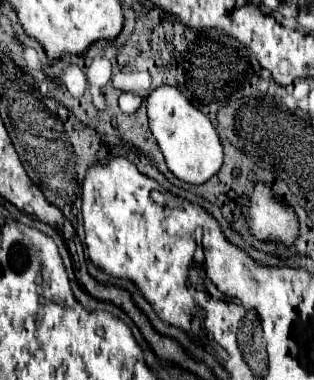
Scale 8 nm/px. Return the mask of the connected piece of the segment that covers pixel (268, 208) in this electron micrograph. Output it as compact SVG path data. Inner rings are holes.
M268 183L254 187L246 223L256 239L280 239L286 245L290 245L298 233L296 213L270 195Z

